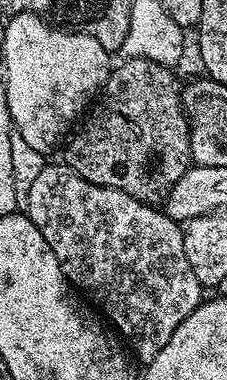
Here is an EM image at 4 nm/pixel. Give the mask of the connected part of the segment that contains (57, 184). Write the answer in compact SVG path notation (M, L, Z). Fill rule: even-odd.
M60 165L45 166L30 180L29 195L26 198L24 195L23 198L24 209L27 211L29 219L35 224L35 228L39 228L39 232L43 232L43 240L47 240L47 244L51 244L51 252L55 252L55 260L59 260L59 268L65 274L70 287L77 289L78 286L109 317L110 323L108 322L108 325L122 339L129 338L130 343L128 342L128 345L131 350L131 345L133 345L134 351L132 350L132 353L135 355L136 361L147 364L151 360L155 360L155 356L159 356L159 348L163 348L163 344L167 344L167 340L171 340L171 332L175 332L175 328L179 328L179 324L183 324L183 320L187 320L187 316L191 316L191 312L195 312L195 308L201 305L203 301L201 281L195 276L191 264L187 264L185 232L182 223L176 222L171 216L167 216L164 209L158 208L156 205L135 200L135 196L127 196L127 192L119 192L110 186L91 184L87 180L83 180L83 176L79 176L75 171L69 169L68 165Z

